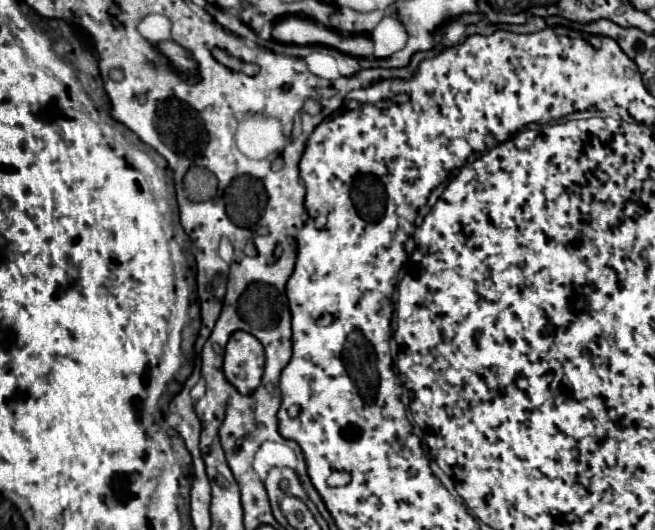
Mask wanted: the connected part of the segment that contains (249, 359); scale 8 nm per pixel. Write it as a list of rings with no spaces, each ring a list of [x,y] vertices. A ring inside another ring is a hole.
[[[236,331],[224,355],[224,375],[242,393],[252,395],[262,379],[264,349],[256,337],[244,331]]]

